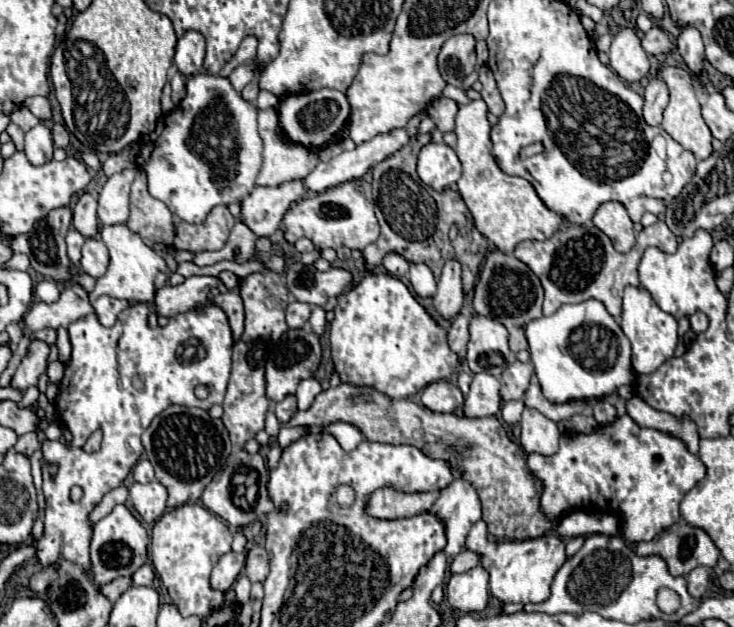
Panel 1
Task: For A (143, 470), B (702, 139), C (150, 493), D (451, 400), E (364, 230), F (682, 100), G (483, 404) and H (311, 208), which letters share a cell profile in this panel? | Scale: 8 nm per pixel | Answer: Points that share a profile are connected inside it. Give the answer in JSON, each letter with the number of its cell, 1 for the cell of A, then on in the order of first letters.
{"A":1,"B":2,"C":3,"D":4,"E":5,"F":2,"G":6,"H":5}

